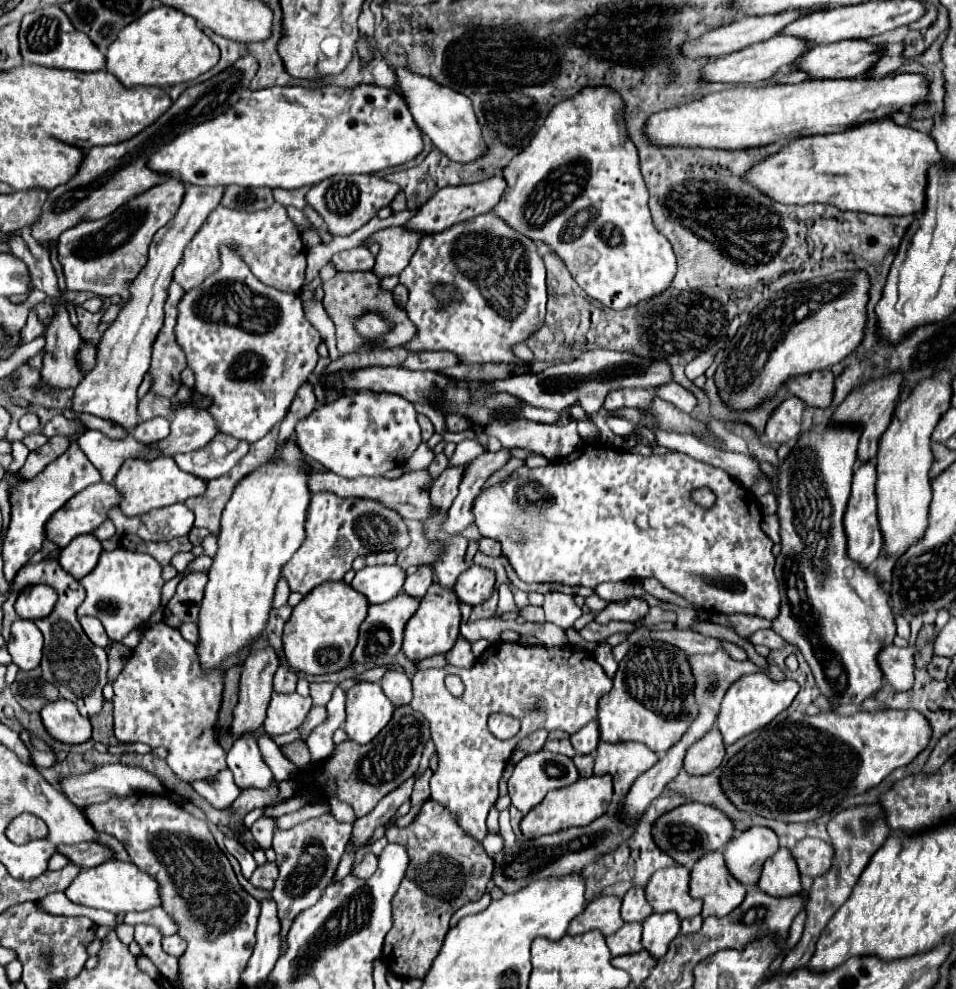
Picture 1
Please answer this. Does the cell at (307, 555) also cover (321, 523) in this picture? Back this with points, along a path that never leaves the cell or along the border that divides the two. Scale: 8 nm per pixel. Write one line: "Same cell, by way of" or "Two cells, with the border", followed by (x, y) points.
Same cell, by way of (316, 541)

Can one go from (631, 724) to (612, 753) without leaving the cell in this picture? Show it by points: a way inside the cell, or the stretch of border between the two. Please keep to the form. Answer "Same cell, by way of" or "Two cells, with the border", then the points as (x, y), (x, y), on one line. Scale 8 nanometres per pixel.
Two cells, with the border (601, 742), (641, 742), (642, 744), (645, 744), (648, 748), (650, 748), (652, 752), (655, 752), (658, 756)

